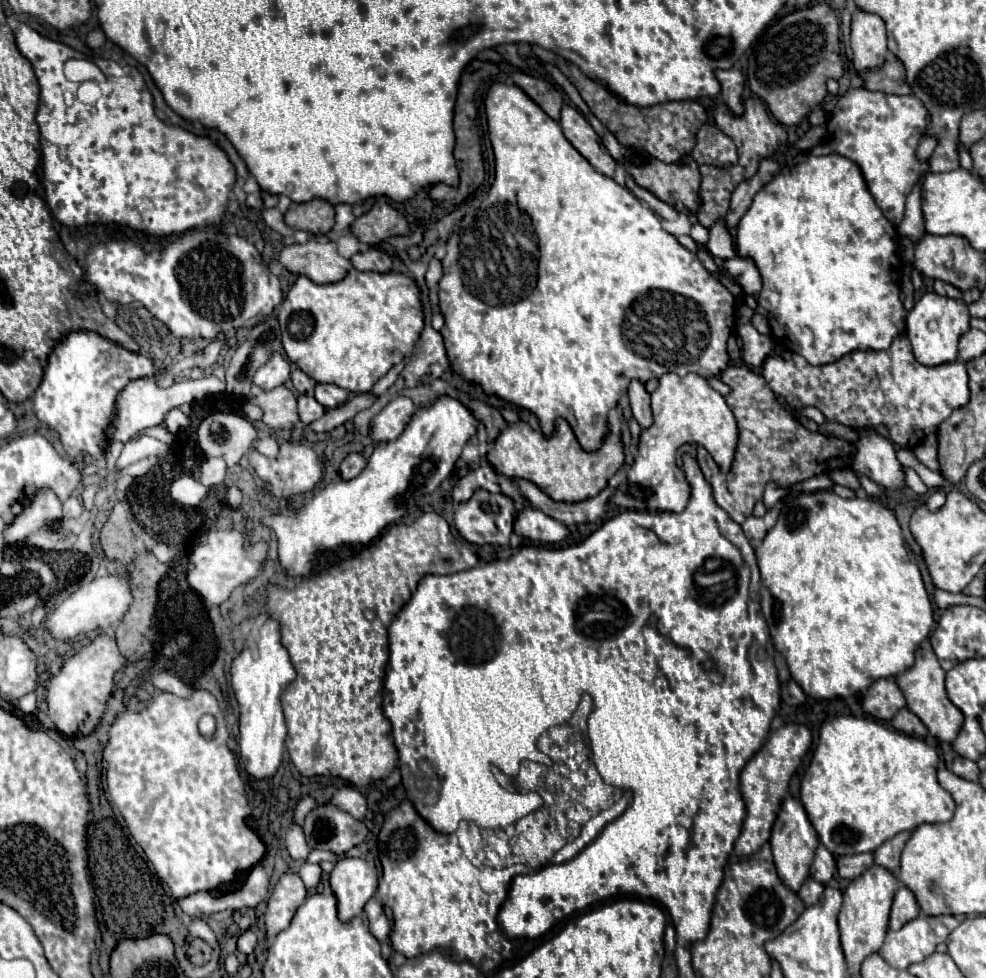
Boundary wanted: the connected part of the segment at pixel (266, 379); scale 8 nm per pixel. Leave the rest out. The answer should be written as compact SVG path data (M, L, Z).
M272 353L272 357L256 371L254 383L262 389L274 389L290 379L290 363L282 353Z

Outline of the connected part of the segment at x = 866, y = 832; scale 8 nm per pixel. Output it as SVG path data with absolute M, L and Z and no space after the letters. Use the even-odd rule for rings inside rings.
M842 715L826 721L810 767L800 785L800 801L822 845L834 855L874 851L902 831L914 831L922 823L944 823L954 815L954 801L936 779L938 753L922 739L892 731L876 721Z

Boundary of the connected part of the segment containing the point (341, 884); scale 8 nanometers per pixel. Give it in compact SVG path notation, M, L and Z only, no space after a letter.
M346 857L332 869L330 887L338 897L338 917L342 921L350 921L352 917L362 913L366 901L376 893L376 867L368 865L368 861L364 859Z

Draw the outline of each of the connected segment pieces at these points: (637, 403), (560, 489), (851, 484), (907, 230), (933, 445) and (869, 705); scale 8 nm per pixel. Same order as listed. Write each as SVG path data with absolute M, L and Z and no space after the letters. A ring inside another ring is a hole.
M638 379L630 381L628 387L628 397L630 397L630 407L634 417L638 419L640 427L648 427L652 425L652 411L650 411L650 393L646 391L644 383L640 383Z
M558 419L556 431L550 437L534 431L524 421L506 427L494 441L492 451L488 452L485 459L512 479L522 477L536 483L554 501L574 503L598 495L608 485L608 479L614 477L616 471L624 465L626 455L622 437L614 433L606 435L604 445L598 451L594 453L584 451L576 441L572 427L564 419Z
M836 469L836 471L830 473L830 477L832 477L834 483L844 485L844 487L848 487L848 489L852 489L852 491L860 489L860 481L858 481L858 477L856 477L850 469Z
M924 175L916 181L912 193L906 199L906 213L902 223L898 225L898 233L904 237L912 237L914 243L924 235L924 223L922 223L922 209L920 209L920 189L922 189Z
M930 433L926 437L924 443L920 443L916 449L914 449L914 455L926 465L930 467L932 471L938 471L938 441L936 441L936 433Z
M894 679L874 681L868 687L864 701L862 701L862 709L882 721L890 721L904 705L906 705L906 699Z

